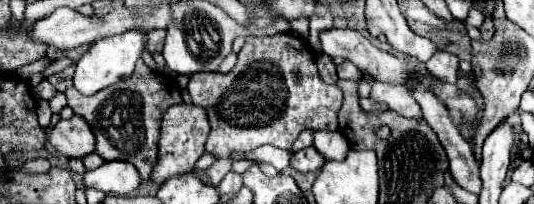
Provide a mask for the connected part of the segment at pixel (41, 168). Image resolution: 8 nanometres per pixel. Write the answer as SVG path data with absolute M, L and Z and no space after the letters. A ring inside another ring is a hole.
M35 158L35 160L25 162L25 168L29 172L47 172L51 168L51 162L47 158Z

